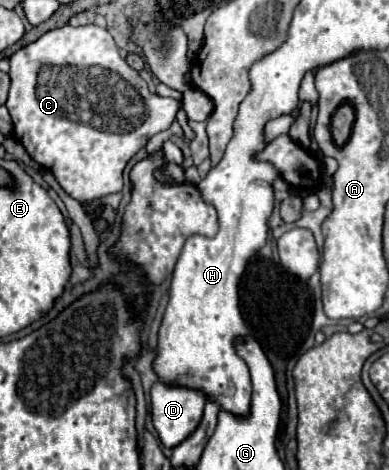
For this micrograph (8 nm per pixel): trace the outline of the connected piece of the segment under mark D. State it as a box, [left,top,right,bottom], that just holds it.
[151,381,205,447]

